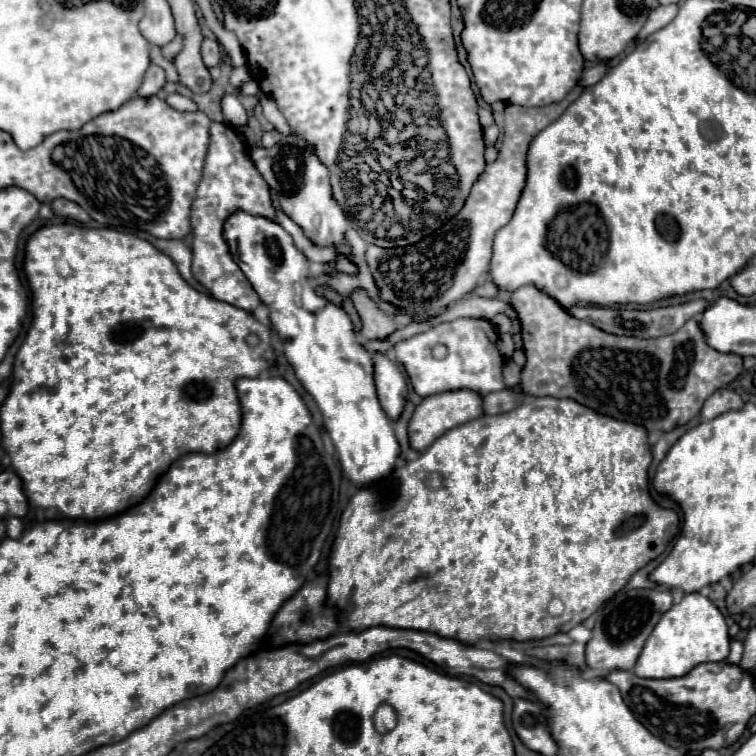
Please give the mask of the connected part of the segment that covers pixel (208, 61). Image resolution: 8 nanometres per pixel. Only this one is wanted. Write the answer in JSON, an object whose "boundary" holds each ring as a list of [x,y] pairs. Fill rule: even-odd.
{"boundary":[[[204,38],[204,42],[202,42],[202,58],[204,58],[204,64],[208,68],[220,64],[220,44],[214,38]]]}

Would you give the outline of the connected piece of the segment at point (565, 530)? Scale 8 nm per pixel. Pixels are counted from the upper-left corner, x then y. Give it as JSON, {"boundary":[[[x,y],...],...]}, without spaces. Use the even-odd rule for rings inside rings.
{"boundary":[[[544,396],[544,398],[528,398],[524,404],[520,404],[518,408],[506,412],[506,414],[498,414],[498,416],[480,416],[476,420],[470,420],[466,424],[460,424],[458,428],[452,428],[450,432],[442,434],[430,448],[426,448],[424,454],[420,454],[418,458],[410,460],[406,466],[398,468],[394,472],[394,492],[390,498],[384,500],[382,492],[378,488],[360,488],[348,502],[348,506],[344,508],[342,512],[342,518],[340,518],[340,526],[338,526],[338,534],[336,534],[336,540],[334,540],[334,548],[332,548],[332,556],[330,556],[330,564],[328,564],[328,572],[330,572],[330,582],[328,582],[328,604],[332,606],[338,606],[340,608],[340,624],[342,626],[352,626],[352,630],[364,630],[364,628],[370,628],[370,626],[392,626],[392,628],[412,628],[412,630],[424,630],[424,632],[434,632],[438,636],[444,636],[444,638],[454,638],[454,640],[460,640],[464,644],[474,644],[478,640],[538,640],[538,638],[548,638],[552,634],[558,634],[558,632],[568,632],[572,626],[578,626],[582,624],[588,616],[592,616],[608,598],[612,598],[616,592],[620,592],[626,582],[630,580],[630,576],[644,568],[650,560],[658,558],[664,548],[672,542],[672,538],[676,536],[678,528],[680,528],[680,518],[674,510],[670,508],[662,508],[658,506],[650,492],[648,492],[648,466],[652,462],[652,452],[650,452],[650,446],[648,446],[648,432],[646,428],[638,426],[638,424],[632,424],[632,422],[624,422],[624,420],[614,420],[610,416],[602,416],[598,412],[594,412],[592,408],[586,408],[582,404],[578,404],[576,400],[566,400],[566,398],[552,398],[552,396]],[[438,484],[444,484],[442,492],[434,492],[432,488],[438,486]]]}

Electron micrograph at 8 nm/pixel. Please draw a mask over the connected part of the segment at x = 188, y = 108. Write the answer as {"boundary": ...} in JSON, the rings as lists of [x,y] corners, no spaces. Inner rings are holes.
{"boundary":[[[168,94],[166,102],[168,102],[174,110],[184,110],[184,112],[196,112],[196,110],[198,110],[196,102],[194,102],[192,98],[182,96],[182,94]]]}

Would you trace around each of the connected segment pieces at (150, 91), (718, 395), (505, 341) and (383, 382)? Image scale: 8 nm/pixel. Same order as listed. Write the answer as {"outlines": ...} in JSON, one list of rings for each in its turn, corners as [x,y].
{"outlines":[[[[152,64],[152,66],[148,68],[148,72],[146,72],[146,76],[144,76],[144,82],[142,82],[138,94],[144,96],[144,98],[150,98],[150,96],[154,96],[164,84],[166,84],[164,70],[162,70],[160,66],[154,66],[154,64]]],[[[720,388],[704,402],[704,406],[700,410],[700,418],[702,420],[712,420],[714,416],[720,416],[728,410],[738,410],[742,406],[744,406],[744,402],[742,402],[740,394],[736,394],[730,388]]],[[[500,334],[500,338],[498,338],[498,350],[502,352],[502,356],[506,360],[512,356],[512,352],[514,352],[514,340],[512,340],[510,334]]],[[[376,354],[374,366],[376,366],[374,380],[378,390],[378,400],[388,418],[396,422],[406,406],[406,392],[408,392],[406,378],[386,354]]]]}

